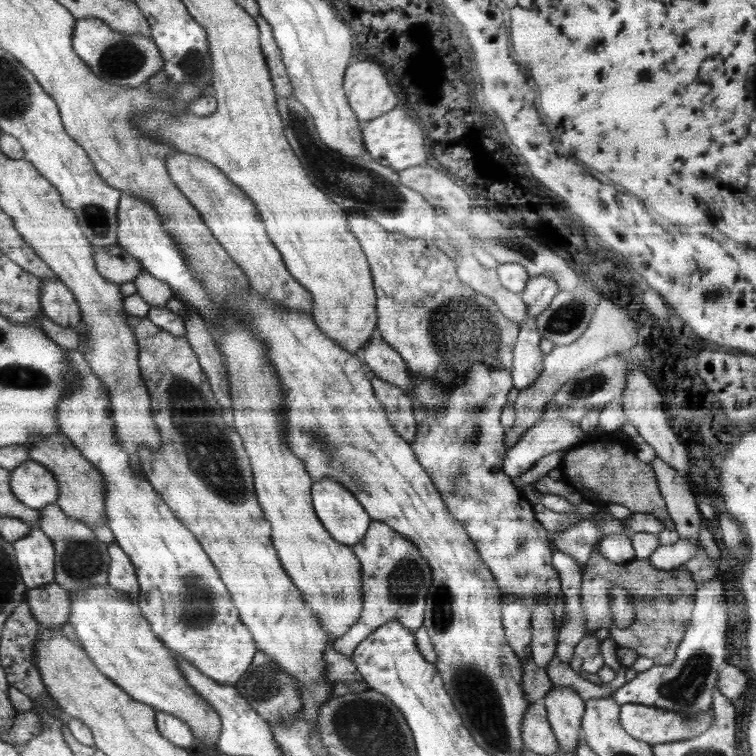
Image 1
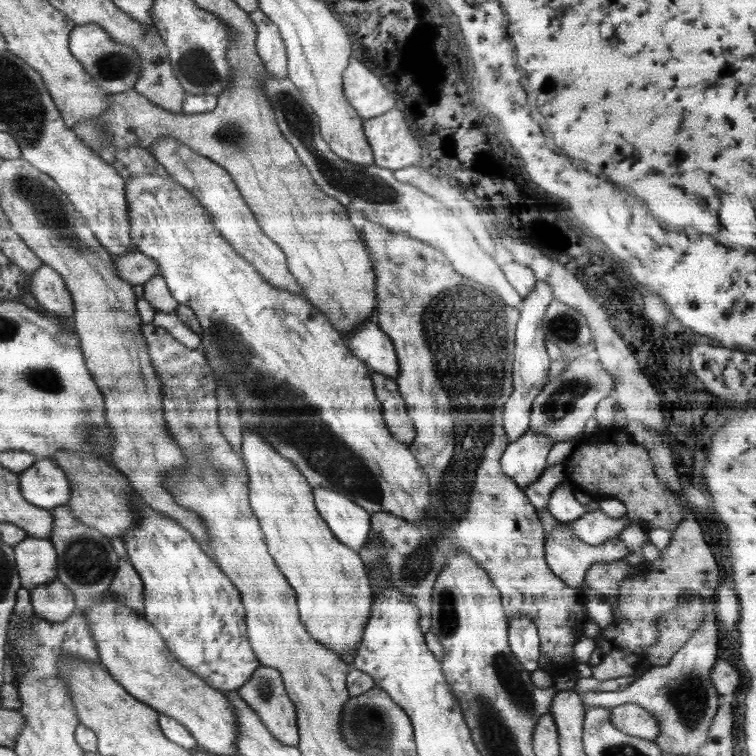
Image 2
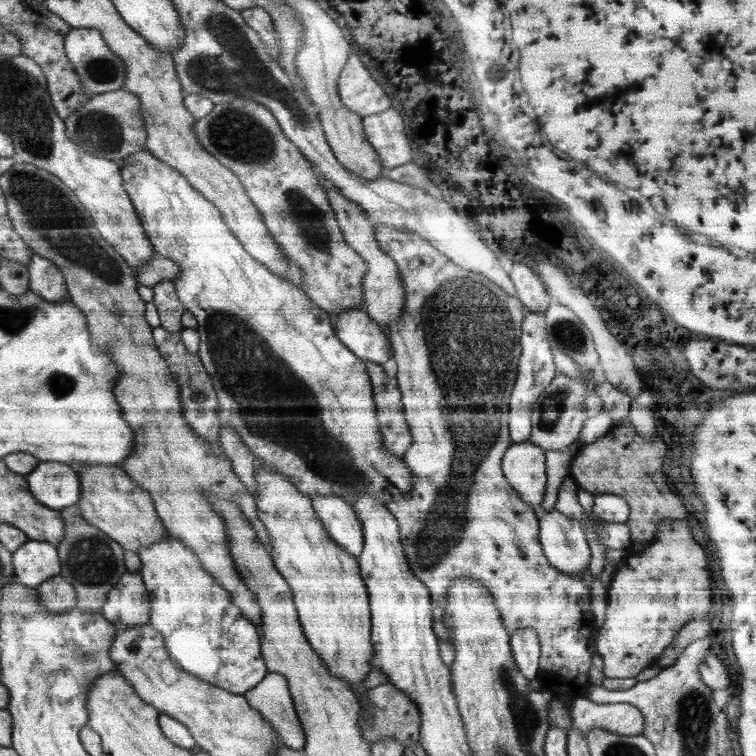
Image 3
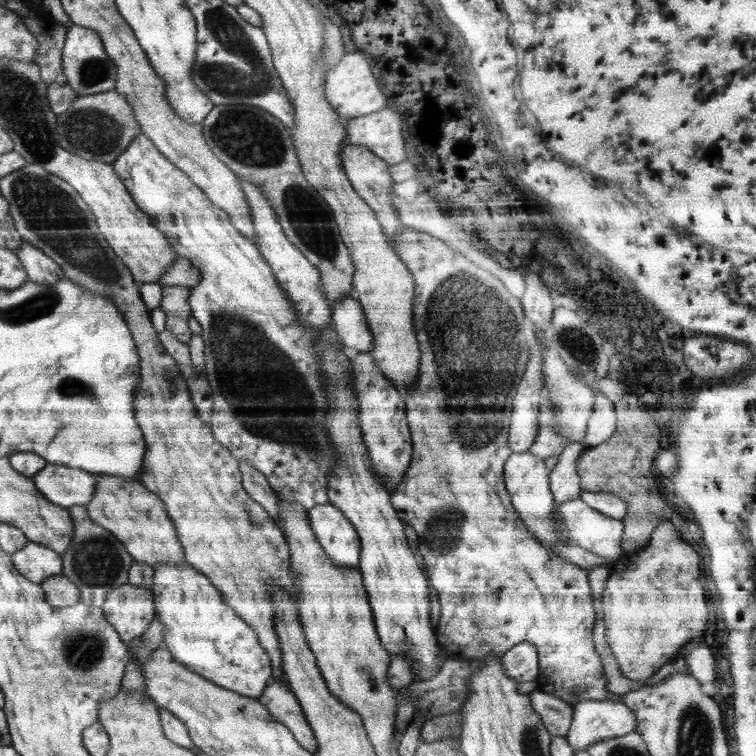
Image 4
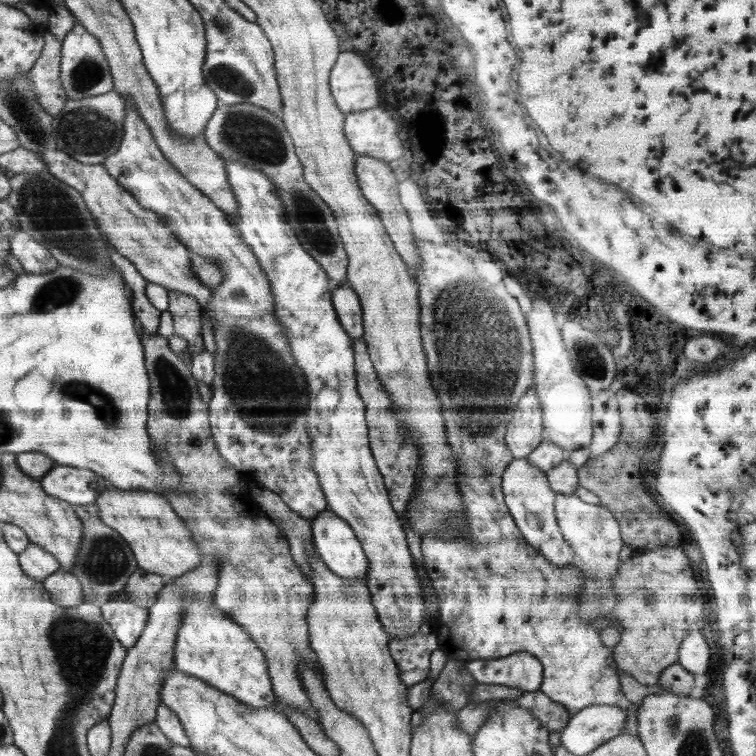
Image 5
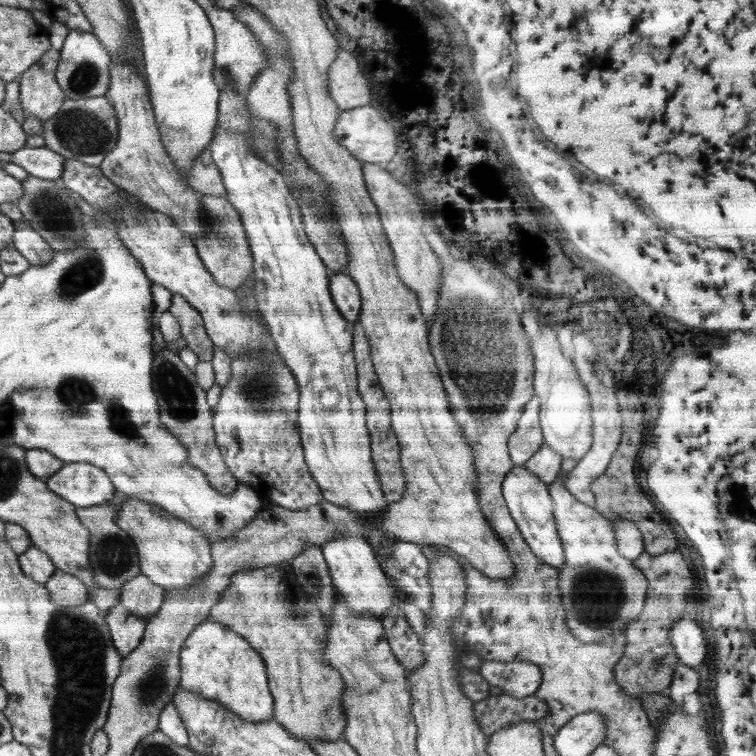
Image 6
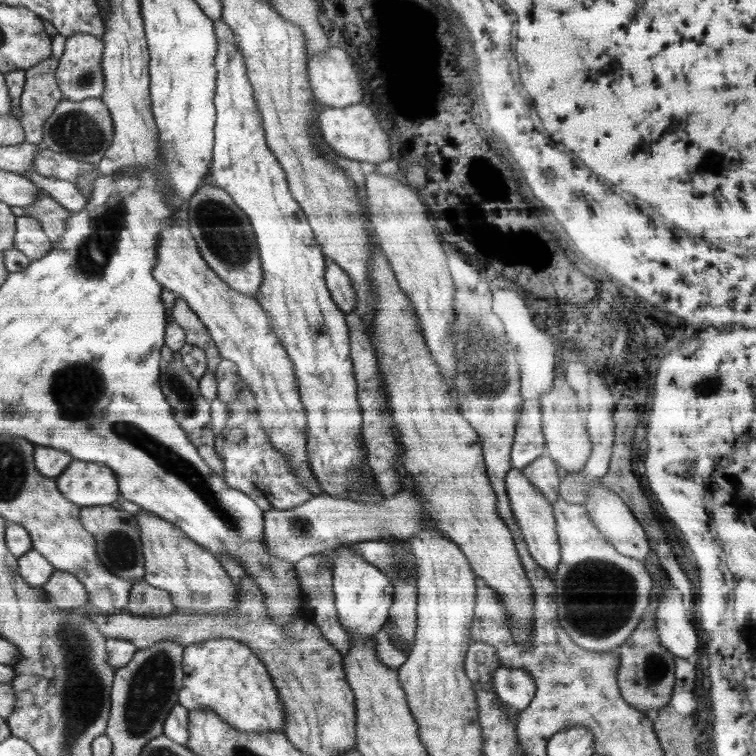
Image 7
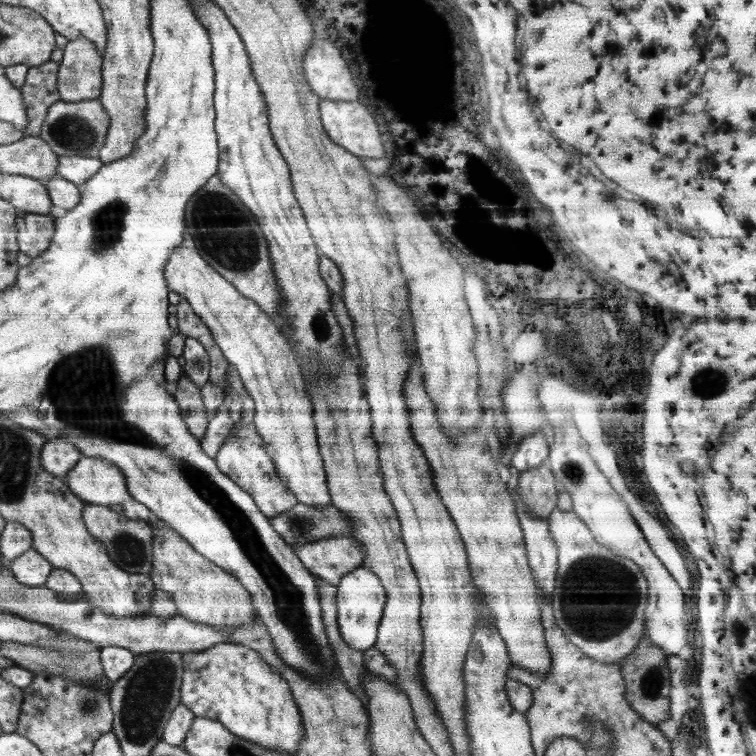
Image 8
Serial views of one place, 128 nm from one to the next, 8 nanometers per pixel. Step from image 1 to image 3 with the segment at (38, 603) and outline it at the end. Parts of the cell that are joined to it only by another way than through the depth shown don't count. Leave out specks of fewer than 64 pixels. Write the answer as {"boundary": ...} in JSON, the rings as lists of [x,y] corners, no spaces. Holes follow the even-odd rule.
{"boundary":[[[62,575],[50,577],[39,584],[36,590],[40,594],[40,603],[47,609],[47,613],[64,613],[74,609],[77,604],[74,587]]]}

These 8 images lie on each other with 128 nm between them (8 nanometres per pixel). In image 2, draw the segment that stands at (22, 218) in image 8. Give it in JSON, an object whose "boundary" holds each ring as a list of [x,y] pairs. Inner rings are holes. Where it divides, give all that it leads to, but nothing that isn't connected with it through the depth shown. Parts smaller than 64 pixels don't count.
{"boundary":[[[42,264],[32,272],[31,293],[48,313],[73,319],[74,304],[62,275],[56,269]]]}

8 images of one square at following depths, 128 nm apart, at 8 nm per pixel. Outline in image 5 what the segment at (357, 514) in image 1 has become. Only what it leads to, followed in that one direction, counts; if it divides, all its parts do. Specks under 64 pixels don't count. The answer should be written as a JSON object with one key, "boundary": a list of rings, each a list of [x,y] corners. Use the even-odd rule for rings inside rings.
{"boundary":[[[328,508],[318,512],[311,521],[312,540],[316,547],[316,552],[321,555],[322,562],[332,570],[334,574],[348,580],[366,581],[368,576],[368,557],[362,549],[362,543],[356,538],[352,527],[342,518],[336,516]]]}

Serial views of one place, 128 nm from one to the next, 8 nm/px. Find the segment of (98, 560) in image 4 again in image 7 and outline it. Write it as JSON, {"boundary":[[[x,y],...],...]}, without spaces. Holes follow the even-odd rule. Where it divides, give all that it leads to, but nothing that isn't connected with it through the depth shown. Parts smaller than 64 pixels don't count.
{"boundary":[[[110,505],[81,507],[80,523],[94,537],[98,559],[108,567],[108,570],[126,580],[134,581],[143,578],[143,546],[140,541],[140,529],[138,529],[136,517],[132,513]]]}

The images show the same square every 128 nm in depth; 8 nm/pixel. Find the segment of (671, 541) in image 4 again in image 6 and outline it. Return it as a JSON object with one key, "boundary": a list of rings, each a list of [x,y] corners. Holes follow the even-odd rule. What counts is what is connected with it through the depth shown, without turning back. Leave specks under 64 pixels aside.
{"boundary":[[[644,551],[634,560],[634,566],[648,578],[648,591],[641,616],[625,630],[624,656],[616,664],[614,672],[622,693],[639,698],[640,694],[658,694],[669,689],[679,659],[673,652],[668,632],[672,622],[675,624],[684,614],[692,613],[691,608],[688,610],[686,596],[692,589],[692,578],[680,552],[664,552],[656,556]]]}

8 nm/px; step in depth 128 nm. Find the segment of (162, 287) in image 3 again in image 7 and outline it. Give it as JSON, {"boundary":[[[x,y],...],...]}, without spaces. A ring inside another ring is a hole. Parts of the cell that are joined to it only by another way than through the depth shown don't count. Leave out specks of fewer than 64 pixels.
{"boundary":[[[180,298],[171,309],[171,314],[176,324],[185,332],[185,343],[196,345],[204,351],[206,368],[214,375],[223,358],[203,322],[195,312],[190,310],[188,303]]]}

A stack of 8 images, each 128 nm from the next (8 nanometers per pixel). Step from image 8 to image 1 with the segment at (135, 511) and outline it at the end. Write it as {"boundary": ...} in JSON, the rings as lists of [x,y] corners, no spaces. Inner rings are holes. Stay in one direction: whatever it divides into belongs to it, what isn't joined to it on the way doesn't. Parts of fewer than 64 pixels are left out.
{"boundary":[[[32,459],[11,470],[11,488],[25,505],[33,509],[55,503],[60,494],[58,481],[54,479],[52,472],[40,464],[40,461]]]}

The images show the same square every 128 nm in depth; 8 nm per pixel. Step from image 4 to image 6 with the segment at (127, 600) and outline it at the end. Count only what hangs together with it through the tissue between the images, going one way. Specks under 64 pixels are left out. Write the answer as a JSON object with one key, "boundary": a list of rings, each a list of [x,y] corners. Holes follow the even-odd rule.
{"boundary":[[[122,604],[113,607],[104,618],[109,627],[112,645],[124,659],[134,648],[139,647],[147,621],[132,615]]]}

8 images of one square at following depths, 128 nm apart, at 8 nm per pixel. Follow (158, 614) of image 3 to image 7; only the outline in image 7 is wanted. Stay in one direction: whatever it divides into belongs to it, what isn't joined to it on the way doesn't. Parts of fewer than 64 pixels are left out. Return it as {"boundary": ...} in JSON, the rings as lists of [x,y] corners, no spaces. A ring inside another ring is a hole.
{"boundary":[[[209,639],[183,648],[183,682],[178,702],[189,710],[208,707],[238,731],[284,733],[284,703],[270,673],[246,644],[231,639]]]}

